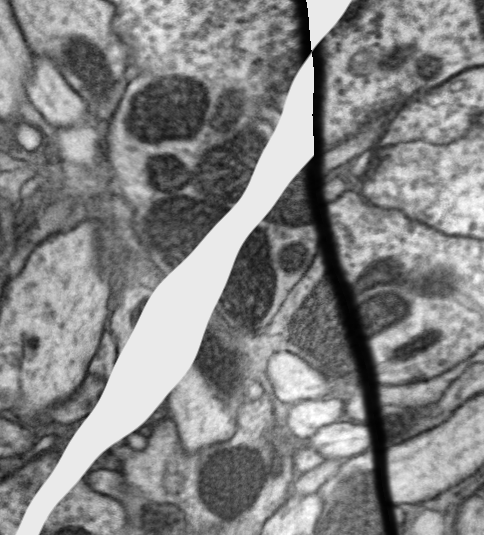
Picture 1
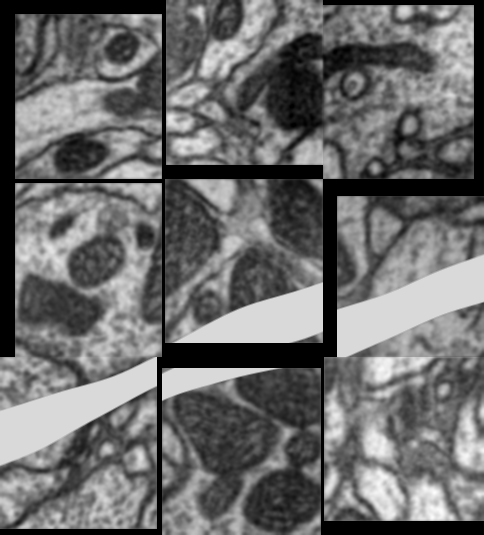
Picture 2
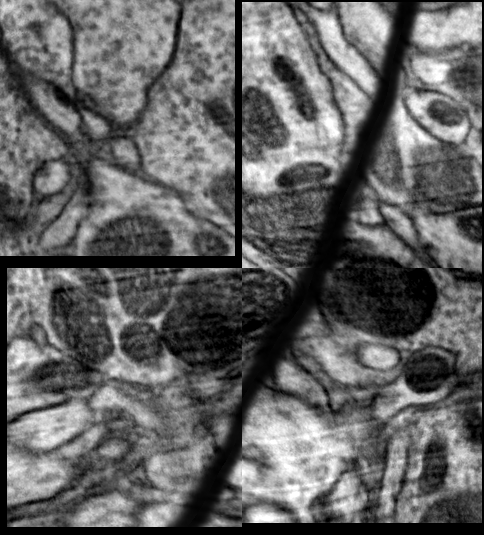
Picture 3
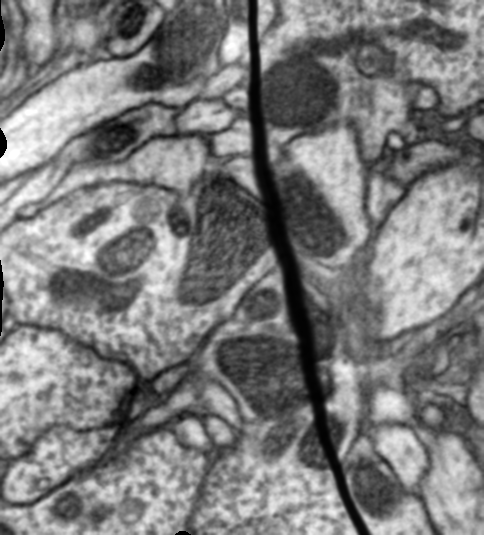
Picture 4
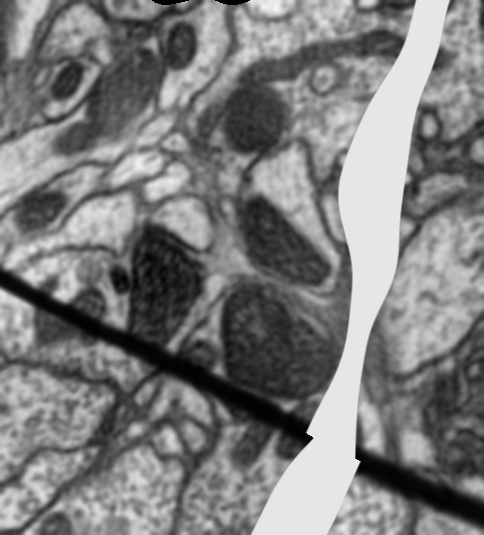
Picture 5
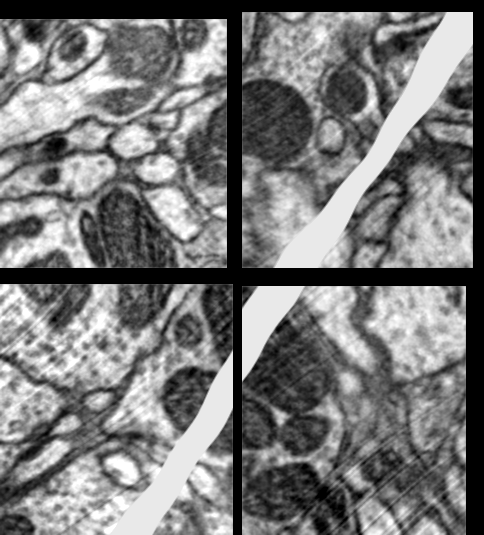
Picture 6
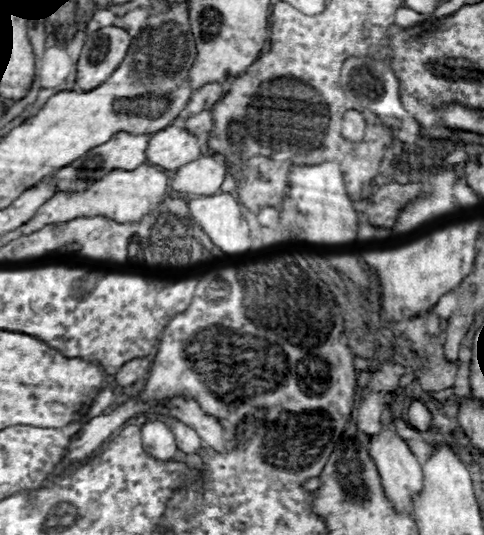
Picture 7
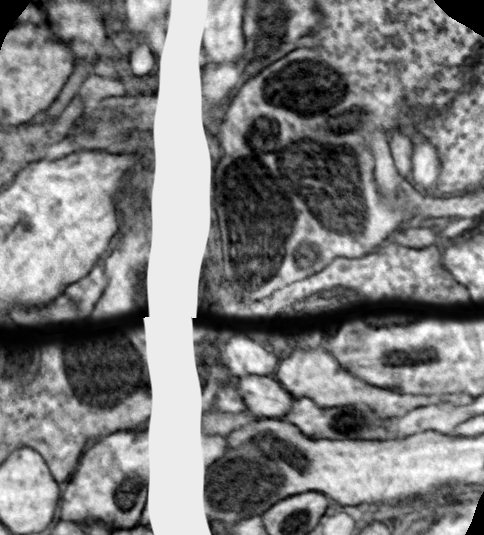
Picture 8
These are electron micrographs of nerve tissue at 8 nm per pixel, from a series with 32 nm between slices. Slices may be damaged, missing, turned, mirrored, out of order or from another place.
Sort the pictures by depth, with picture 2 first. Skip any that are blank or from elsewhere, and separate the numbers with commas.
2, 5, 4, 1, 8, 7, 3, 6

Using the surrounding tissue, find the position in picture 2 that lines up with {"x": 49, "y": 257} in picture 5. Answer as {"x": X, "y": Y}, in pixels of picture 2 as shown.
{"x": 76, "y": 192}

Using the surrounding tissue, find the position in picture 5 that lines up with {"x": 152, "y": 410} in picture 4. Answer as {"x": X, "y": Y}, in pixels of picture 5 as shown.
{"x": 133, "y": 424}

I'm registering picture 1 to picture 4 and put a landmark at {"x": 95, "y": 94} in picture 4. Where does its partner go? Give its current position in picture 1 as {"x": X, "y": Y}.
{"x": 418, "y": 468}

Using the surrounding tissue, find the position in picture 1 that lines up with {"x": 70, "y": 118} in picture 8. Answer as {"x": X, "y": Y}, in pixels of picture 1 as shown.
{"x": 8, "y": 223}

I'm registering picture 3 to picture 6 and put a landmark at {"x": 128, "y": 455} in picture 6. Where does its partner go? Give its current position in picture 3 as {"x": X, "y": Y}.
{"x": 65, "y": 184}

